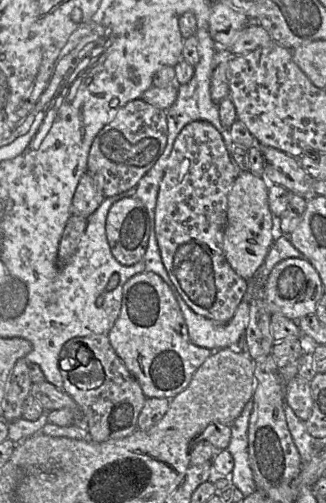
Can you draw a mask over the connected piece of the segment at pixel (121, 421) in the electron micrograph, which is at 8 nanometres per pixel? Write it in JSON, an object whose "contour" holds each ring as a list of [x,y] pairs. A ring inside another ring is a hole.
{"contour":[[[107,334],[67,341],[60,351],[59,369],[63,390],[75,400],[83,413],[91,441],[99,443],[122,439],[138,429],[138,417],[147,397],[113,349]]]}

